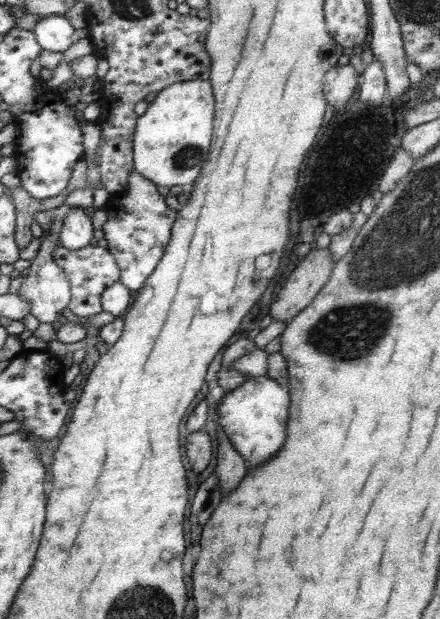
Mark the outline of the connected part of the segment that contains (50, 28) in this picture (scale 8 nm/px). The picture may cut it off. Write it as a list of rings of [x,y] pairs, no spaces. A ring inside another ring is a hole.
[[[47,16],[38,19],[32,30],[42,50],[63,53],[73,44],[75,28],[69,23],[67,16]]]

